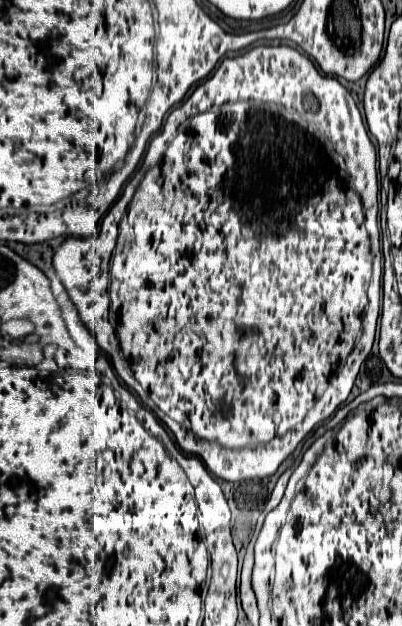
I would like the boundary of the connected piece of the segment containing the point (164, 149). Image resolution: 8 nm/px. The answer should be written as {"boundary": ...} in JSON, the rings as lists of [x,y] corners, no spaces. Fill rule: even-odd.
{"boundary":[[[262,45],[262,46],[259,46],[259,47],[254,47],[254,49],[250,49],[250,51],[246,51],[246,53],[244,53],[244,55],[238,55],[238,57],[226,57],[226,59],[224,59],[224,61],[222,61],[222,63],[220,63],[220,67],[218,67],[218,69],[216,69],[216,73],[214,73],[214,75],[212,75],[212,77],[208,77],[208,79],[206,79],[206,81],[204,81],[204,83],[200,83],[200,85],[198,85],[198,87],[196,87],[196,89],[194,89],[194,93],[192,93],[192,95],[190,95],[190,97],[188,97],[188,99],[186,99],[186,101],[184,101],[184,103],[182,103],[182,105],[180,105],[180,107],[176,107],[176,109],[174,109],[174,111],[172,111],[172,113],[170,113],[170,115],[168,115],[168,119],[166,119],[166,123],[164,123],[164,127],[162,127],[162,131],[160,131],[160,133],[158,133],[158,137],[154,137],[154,139],[152,139],[152,143],[150,143],[150,147],[148,147],[148,153],[146,153],[146,157],[144,157],[144,163],[142,163],[142,167],[140,167],[140,171],[138,171],[138,173],[136,173],[136,179],[132,179],[132,181],[130,181],[130,183],[128,183],[128,185],[126,185],[126,189],[124,189],[124,191],[122,191],[122,195],[120,195],[120,197],[118,197],[118,201],[116,201],[116,203],[114,203],[114,205],[112,205],[112,209],[110,209],[110,211],[108,211],[108,213],[106,213],[106,217],[104,217],[104,221],[102,221],[102,227],[100,227],[100,231],[98,231],[98,233],[96,233],[96,235],[94,235],[94,237],[86,237],[86,239],[82,239],[82,237],[68,237],[68,239],[66,239],[66,241],[64,241],[64,243],[62,243],[62,247],[60,247],[60,249],[58,249],[58,251],[56,251],[56,253],[54,253],[54,269],[56,269],[56,275],[58,275],[58,277],[60,277],[60,281],[62,281],[62,285],[64,285],[64,287],[66,287],[66,293],[68,293],[68,297],[70,297],[70,301],[72,301],[72,303],[74,303],[74,305],[76,305],[76,309],[78,309],[78,313],[80,313],[80,319],[82,319],[82,322],[83,322],[83,323],[84,323],[84,325],[86,325],[86,327],[88,327],[88,331],[90,331],[90,333],[92,333],[92,335],[94,335],[94,333],[96,333],[96,341],[98,341],[98,347],[100,347],[100,349],[101,349],[101,350],[102,350],[102,351],[103,351],[103,352],[104,352],[104,353],[108,353],[108,356],[110,356],[110,360],[111,360],[111,363],[112,363],[112,365],[113,365],[113,366],[114,366],[114,369],[115,369],[115,372],[116,372],[116,374],[117,374],[117,376],[119,376],[119,377],[120,377],[120,378],[121,378],[121,379],[122,379],[122,380],[123,380],[123,381],[124,381],[124,383],[125,383],[125,384],[126,384],[126,385],[127,385],[127,386],[128,386],[128,387],[129,387],[129,388],[130,388],[130,389],[131,389],[131,390],[132,390],[132,389],[134,389],[134,391],[135,391],[135,392],[136,392],[136,393],[137,393],[137,394],[138,394],[138,396],[139,396],[139,398],[140,398],[140,399],[141,399],[141,401],[142,401],[142,403],[143,403],[143,405],[144,405],[144,406],[145,406],[145,407],[146,407],[146,408],[148,408],[148,409],[149,409],[149,410],[150,410],[150,411],[151,411],[151,412],[153,412],[153,414],[154,414],[154,415],[155,415],[155,416],[156,416],[156,417],[157,417],[157,418],[158,418],[158,419],[159,419],[159,420],[160,420],[160,421],[162,421],[162,422],[163,422],[163,423],[164,423],[164,425],[166,425],[166,427],[168,427],[168,429],[170,429],[170,431],[172,431],[172,433],[174,433],[174,437],[176,437],[176,443],[178,443],[178,447],[180,447],[180,449],[182,449],[182,451],[184,451],[184,453],[188,453],[188,455],[196,455],[196,457],[198,457],[198,459],[202,459],[202,463],[204,463],[204,465],[206,465],[206,469],[208,469],[208,471],[210,471],[210,473],[212,473],[212,475],[214,475],[214,477],[218,477],[218,479],[224,479],[224,481],[244,481],[244,480],[245,480],[245,481],[246,481],[246,480],[251,480],[251,479],[257,479],[257,478],[258,478],[258,479],[264,479],[264,478],[268,478],[268,477],[270,477],[270,476],[271,476],[271,475],[274,475],[274,473],[276,473],[276,469],[278,469],[278,467],[280,467],[280,463],[282,463],[282,461],[284,461],[284,459],[286,459],[286,457],[288,457],[288,455],[290,455],[290,453],[292,453],[292,451],[294,451],[294,449],[296,449],[296,445],[298,445],[298,443],[300,443],[300,441],[302,441],[302,439],[304,439],[304,437],[306,437],[306,435],[308,435],[308,433],[310,433],[310,431],[312,431],[312,429],[314,429],[314,427],[316,427],[316,425],[318,425],[318,423],[320,423],[320,421],[324,421],[324,419],[328,419],[328,417],[330,417],[330,415],[332,415],[332,413],[334,413],[334,411],[336,411],[336,409],[338,409],[338,407],[340,407],[340,405],[342,405],[342,403],[344,403],[344,401],[346,401],[346,399],[348,399],[348,395],[350,395],[350,393],[351,393],[351,391],[352,391],[352,387],[354,387],[354,383],[355,383],[355,380],[356,380],[356,378],[357,378],[357,376],[358,376],[358,374],[359,374],[359,372],[360,372],[360,369],[361,369],[361,367],[362,367],[362,365],[363,365],[363,364],[364,364],[364,363],[365,363],[365,361],[366,361],[366,360],[367,360],[367,358],[368,358],[368,357],[369,357],[369,355],[370,355],[370,353],[371,353],[371,350],[372,350],[372,346],[373,346],[373,343],[374,343],[374,340],[375,340],[375,332],[376,332],[376,326],[377,326],[377,323],[378,323],[378,318],[379,318],[379,316],[380,316],[380,304],[381,304],[381,290],[382,290],[382,270],[383,270],[383,269],[382,269],[382,264],[381,264],[381,261],[383,261],[383,255],[382,255],[382,249],[381,249],[381,241],[380,241],[380,229],[379,229],[379,226],[378,226],[378,222],[377,222],[377,218],[378,218],[378,211],[379,211],[379,202],[378,202],[378,169],[376,169],[376,147],[374,147],[374,145],[372,145],[372,141],[370,141],[370,137],[368,137],[368,131],[366,131],[366,127],[364,127],[364,123],[362,123],[362,117],[360,117],[360,111],[358,111],[358,107],[356,107],[356,103],[354,103],[354,99],[352,99],[352,95],[350,95],[350,93],[348,93],[348,91],[346,91],[346,89],[344,89],[344,87],[342,87],[342,85],[340,85],[340,83],[338,83],[338,79],[334,79],[334,77],[328,77],[328,75],[322,75],[322,73],[318,73],[318,69],[316,69],[316,67],[314,67],[314,63],[312,63],[312,61],[310,61],[310,59],[308,59],[308,57],[306,57],[306,55],[302,55],[302,53],[300,53],[300,51],[296,51],[296,49],[294,49],[294,48],[292,48],[292,47],[289,47],[289,46],[285,46],[285,45],[279,45],[279,46],[277,46],[277,47],[276,47],[276,46],[264,46],[264,45]],[[322,397],[324,397],[324,419],[308,419],[308,413],[310,413],[310,409],[314,409],[314,405],[316,405],[316,403],[318,403],[318,401],[320,401],[320,399],[322,399]]]}

